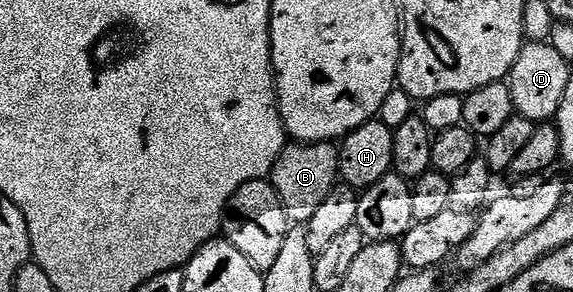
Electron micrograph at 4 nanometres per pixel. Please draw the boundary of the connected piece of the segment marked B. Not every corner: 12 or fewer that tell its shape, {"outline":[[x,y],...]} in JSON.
{"outline":[[288,142],[269,176],[305,225],[340,182],[334,142]]}

